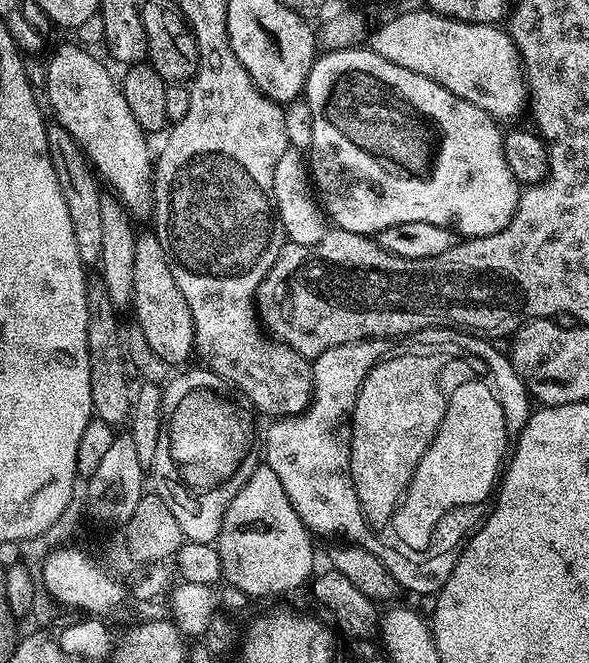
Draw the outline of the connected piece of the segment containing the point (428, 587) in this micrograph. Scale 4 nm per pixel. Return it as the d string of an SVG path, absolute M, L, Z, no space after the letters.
M359 340L358 342L350 342L346 346L334 346L330 350L326 350L326 354L315 357L311 361L312 365L312 402L308 405L307 412L299 416L285 416L277 419L268 428L268 437L263 437L262 452L266 457L266 463L270 466L270 470L274 470L274 474L278 474L278 482L282 482L282 490L286 490L286 498L290 498L290 506L294 506L294 510L298 510L298 518L302 518L302 522L307 526L308 531L312 533L313 537L320 538L325 536L328 540L340 540L336 542L347 542L352 546L359 546L370 550L370 554L374 554L382 562L382 566L386 566L386 570L390 570L390 574L394 574L394 578L399 582L401 589L405 593L417 592L420 596L431 597L433 594L440 592L442 586L446 586L446 578L450 578L450 574L454 574L454 566L456 565L457 553L455 551L447 552L446 554L438 554L438 558L430 558L429 560L418 560L415 556L403 551L391 548L386 541L383 540L383 535L377 534L368 525L368 519L362 514L362 506L358 502L358 494L354 490L354 482L350 478L350 442L352 441L352 415L354 414L354 406L358 402L358 394L362 390L362 382L366 382L366 374L370 374L370 370L374 370L374 366L380 363L389 355L388 340Z

